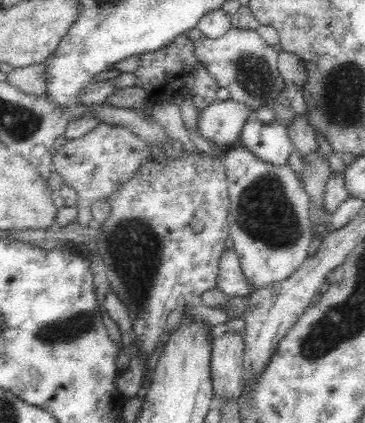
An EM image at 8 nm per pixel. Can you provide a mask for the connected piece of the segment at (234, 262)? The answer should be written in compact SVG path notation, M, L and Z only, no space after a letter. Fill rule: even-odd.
M226 249L221 254L216 286L229 297L245 297L254 290L239 265L239 257L234 249Z

